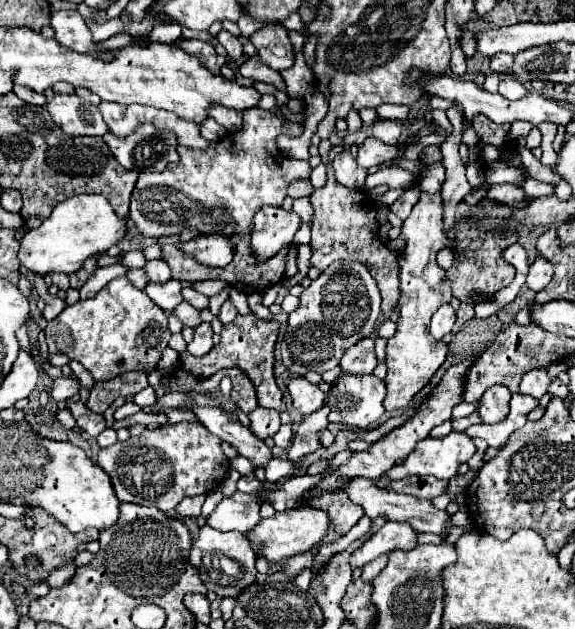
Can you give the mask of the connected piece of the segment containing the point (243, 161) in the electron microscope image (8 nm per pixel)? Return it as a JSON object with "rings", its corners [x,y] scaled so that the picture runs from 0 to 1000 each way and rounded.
{"rings":[[[456,172],[424,175],[424,207],[393,213],[372,235],[320,235],[313,232],[313,258],[296,261],[278,277],[243,277],[240,289],[233,296],[230,315],[226,315],[226,347],[237,356],[237,362],[261,378],[278,375],[303,375],[306,356],[320,356],[327,362],[344,362],[348,372],[390,372],[390,375],[417,375],[431,372],[438,362],[438,347],[456,328],[490,328],[490,318],[497,312],[497,299],[508,286],[536,283],[543,267],[536,254],[511,254],[494,248],[483,232],[480,219],[487,213],[525,213],[529,200],[501,194],[490,181],[473,181]]]}

